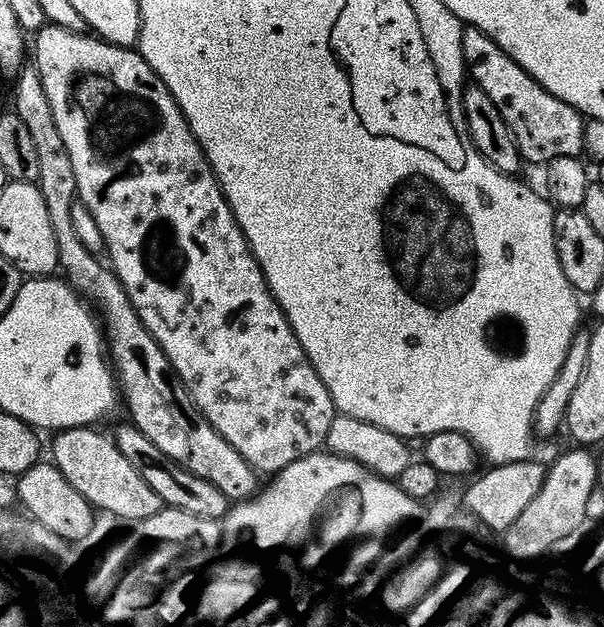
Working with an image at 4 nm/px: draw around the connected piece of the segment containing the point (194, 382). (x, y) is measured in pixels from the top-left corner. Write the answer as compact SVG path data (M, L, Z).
M47 25L37 32L33 39L32 63L38 68L44 93L48 93L48 105L52 105L52 117L56 117L56 129L60 129L64 149L68 149L72 170L76 172L77 202L84 204L88 213L96 217L96 226L100 228L100 233L104 233L105 254L110 255L109 266L116 273L120 285L124 285L128 293L128 301L132 301L144 329L148 329L156 345L164 349L172 369L176 369L180 381L197 405L198 412L210 422L212 429L216 429L216 433L220 433L220 437L224 437L224 441L228 441L228 445L232 445L232 449L236 449L236 453L240 453L240 457L244 457L244 461L248 461L248 465L258 473L283 471L288 465L292 465L292 461L319 450L325 444L328 429L332 426L332 417L336 413L332 397L324 381L320 381L320 373L316 373L312 361L308 361L300 341L296 341L296 333L292 333L292 325L288 325L288 317L283 313L282 306L274 299L270 286L266 284L264 273L224 197L222 188L218 186L218 178L208 165L168 85L160 81L158 74L151 69L148 61L144 61L144 57L139 55L137 50L107 43L106 40L97 38L93 34L81 35L63 27Z

